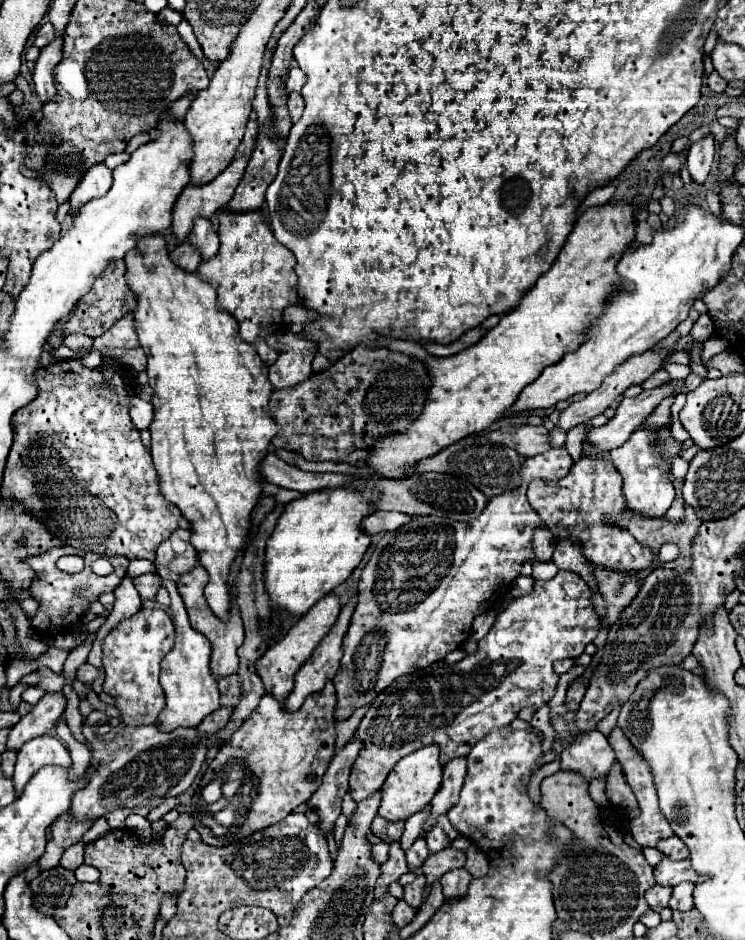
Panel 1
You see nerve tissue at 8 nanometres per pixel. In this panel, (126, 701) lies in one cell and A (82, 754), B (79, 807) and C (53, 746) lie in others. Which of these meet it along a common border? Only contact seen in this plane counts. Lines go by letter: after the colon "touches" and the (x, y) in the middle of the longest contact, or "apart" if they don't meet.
A: apart
B: touches (141, 725)
C: apart

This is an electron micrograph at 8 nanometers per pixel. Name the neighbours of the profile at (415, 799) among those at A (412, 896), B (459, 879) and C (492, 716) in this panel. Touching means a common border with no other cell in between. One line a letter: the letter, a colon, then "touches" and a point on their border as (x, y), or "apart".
A: apart
B: apart
C: touches (412, 752)

